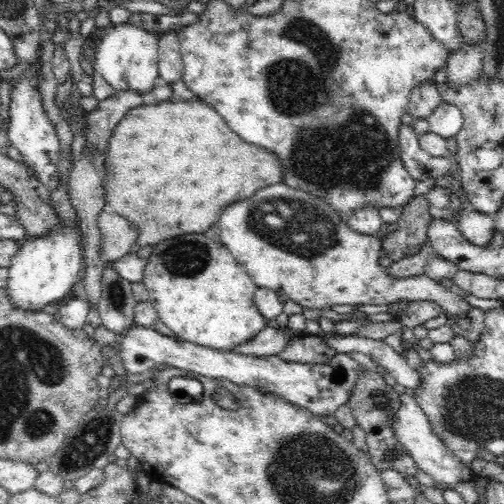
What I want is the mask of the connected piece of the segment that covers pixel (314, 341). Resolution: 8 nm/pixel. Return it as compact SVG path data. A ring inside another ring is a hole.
M307 335L302 339L292 339L279 356L284 360L299 363L326 364L337 354L331 346L325 344L323 335Z

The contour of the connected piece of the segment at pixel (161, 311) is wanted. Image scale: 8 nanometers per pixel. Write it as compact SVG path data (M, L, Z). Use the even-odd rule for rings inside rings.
M192 232L162 241L147 259L143 282L158 319L177 338L218 351L230 351L258 336L267 326L267 321L253 302L256 284L246 275L244 268L233 255L220 242L210 238L212 236L208 234Z

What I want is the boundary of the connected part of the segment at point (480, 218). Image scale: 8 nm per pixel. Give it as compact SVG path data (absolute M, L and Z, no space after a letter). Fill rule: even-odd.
M470 204L455 215L457 229L474 246L484 247L494 234L494 219L487 214L474 210Z

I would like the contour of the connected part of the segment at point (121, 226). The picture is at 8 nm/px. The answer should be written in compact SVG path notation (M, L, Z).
M105 209L98 217L98 226L101 230L100 259L104 263L118 261L137 244L139 232L124 216Z

